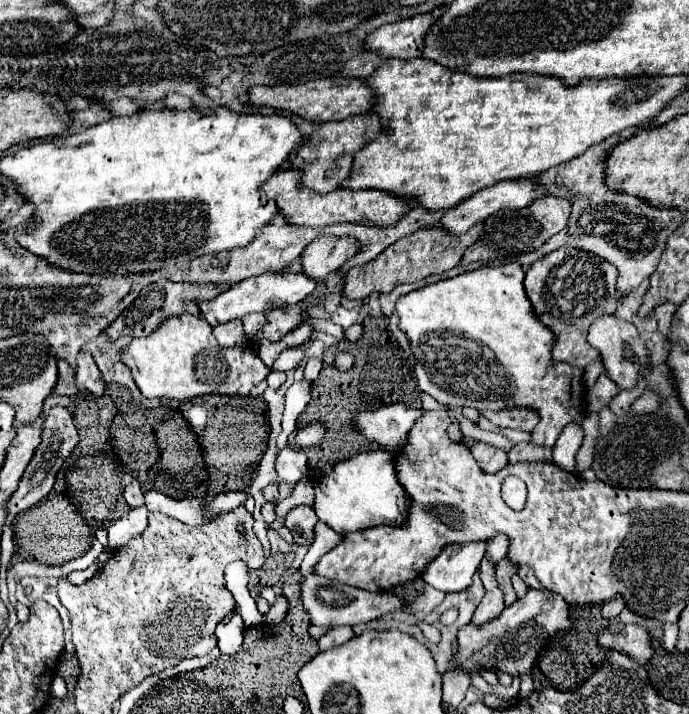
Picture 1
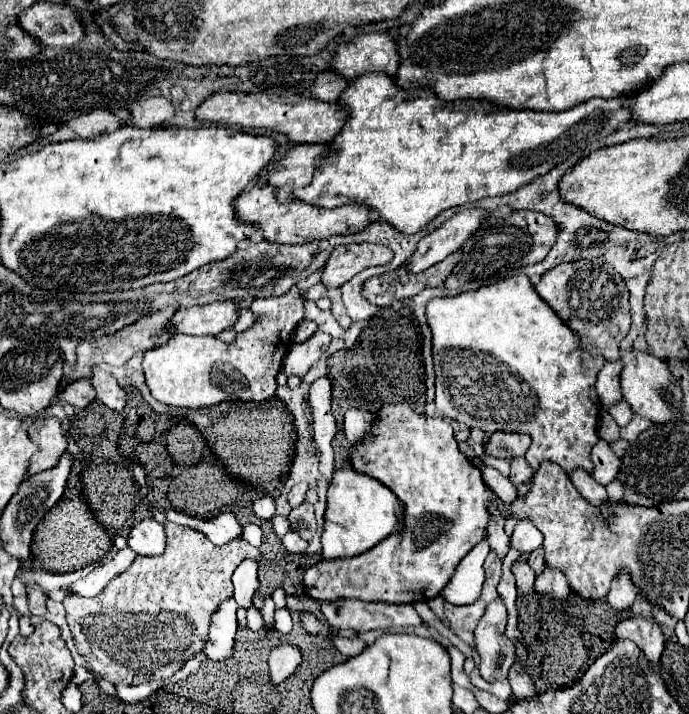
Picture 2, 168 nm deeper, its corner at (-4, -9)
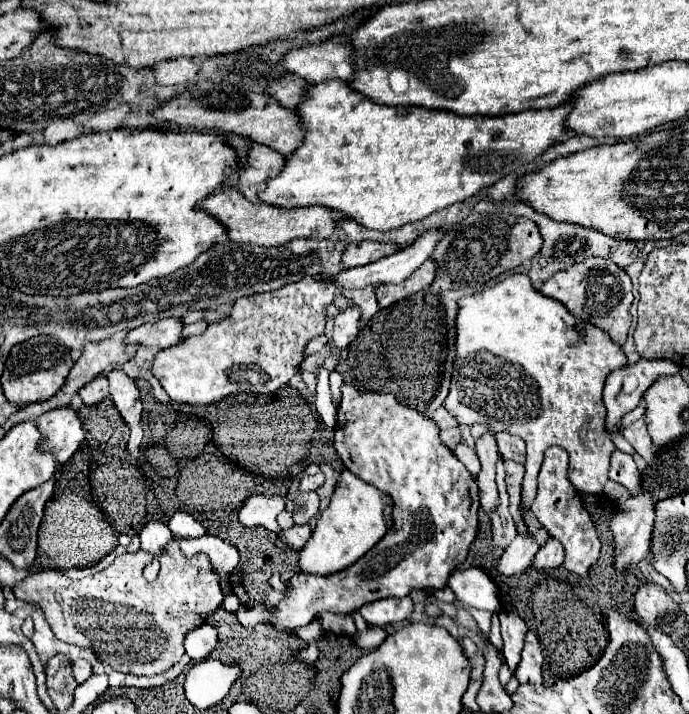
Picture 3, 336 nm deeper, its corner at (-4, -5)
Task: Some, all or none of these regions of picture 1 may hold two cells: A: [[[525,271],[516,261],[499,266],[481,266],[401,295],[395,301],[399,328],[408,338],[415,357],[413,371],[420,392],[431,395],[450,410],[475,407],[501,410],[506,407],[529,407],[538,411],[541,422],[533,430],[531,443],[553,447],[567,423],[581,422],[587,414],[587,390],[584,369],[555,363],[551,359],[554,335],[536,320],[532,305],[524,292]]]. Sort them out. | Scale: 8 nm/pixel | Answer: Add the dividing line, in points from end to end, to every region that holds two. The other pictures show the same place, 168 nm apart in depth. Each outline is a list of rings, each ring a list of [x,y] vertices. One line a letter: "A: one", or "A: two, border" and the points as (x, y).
A: one

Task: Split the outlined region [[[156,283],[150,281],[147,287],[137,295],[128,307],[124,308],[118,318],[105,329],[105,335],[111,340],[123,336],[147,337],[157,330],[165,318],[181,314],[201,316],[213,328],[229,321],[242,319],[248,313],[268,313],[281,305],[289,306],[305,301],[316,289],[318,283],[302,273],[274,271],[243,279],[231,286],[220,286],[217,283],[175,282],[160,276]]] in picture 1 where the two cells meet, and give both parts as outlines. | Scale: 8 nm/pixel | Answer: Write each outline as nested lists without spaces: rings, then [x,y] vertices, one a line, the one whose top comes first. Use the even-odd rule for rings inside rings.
[[[274,271],[265,274],[255,275],[243,279],[231,286],[224,287],[220,295],[214,296],[210,300],[199,300],[200,316],[206,319],[213,328],[217,325],[228,323],[229,321],[242,319],[248,313],[268,313],[273,308],[279,308],[281,305],[289,306],[295,303],[305,301],[310,294],[316,289],[318,283],[302,273]]]
[[[160,276],[156,283],[150,281],[147,287],[137,295],[128,307],[124,308],[118,318],[105,329],[105,335],[111,340],[122,338],[123,336],[147,337],[152,331],[157,330],[165,318],[178,316],[181,314],[191,314],[199,316],[199,306],[197,301],[210,300],[214,296],[220,295],[224,290],[224,286],[217,285],[217,283],[190,283],[190,282],[175,282],[168,280],[164,276]]]

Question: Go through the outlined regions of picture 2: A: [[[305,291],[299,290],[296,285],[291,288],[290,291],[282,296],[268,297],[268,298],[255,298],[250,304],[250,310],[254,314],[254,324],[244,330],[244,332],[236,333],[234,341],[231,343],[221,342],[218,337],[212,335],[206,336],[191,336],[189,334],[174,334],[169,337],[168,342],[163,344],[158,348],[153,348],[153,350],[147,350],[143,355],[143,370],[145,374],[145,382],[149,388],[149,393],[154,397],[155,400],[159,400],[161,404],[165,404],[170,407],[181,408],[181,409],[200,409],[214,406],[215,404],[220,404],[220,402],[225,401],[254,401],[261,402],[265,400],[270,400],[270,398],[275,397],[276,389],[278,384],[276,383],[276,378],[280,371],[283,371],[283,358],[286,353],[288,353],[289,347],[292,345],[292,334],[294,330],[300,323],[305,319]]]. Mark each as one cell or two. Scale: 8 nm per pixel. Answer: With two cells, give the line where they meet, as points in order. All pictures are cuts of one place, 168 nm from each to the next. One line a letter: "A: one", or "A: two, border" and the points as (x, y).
A: one

